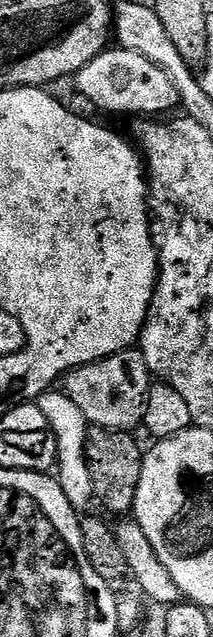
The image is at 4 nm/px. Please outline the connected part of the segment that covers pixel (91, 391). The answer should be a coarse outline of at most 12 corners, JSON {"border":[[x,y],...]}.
{"border":[[140,351],[64,377],[92,427],[142,427],[151,373]]}

